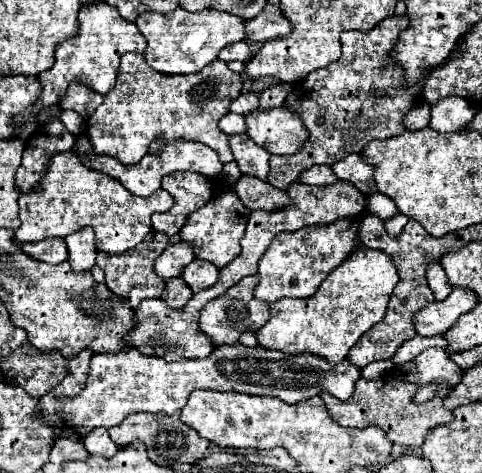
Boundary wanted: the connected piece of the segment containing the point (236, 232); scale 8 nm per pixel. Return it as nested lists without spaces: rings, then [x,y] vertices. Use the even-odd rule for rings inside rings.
[[[227,190],[227,192],[217,192],[213,196],[213,200],[209,200],[203,208],[199,208],[197,212],[193,212],[187,218],[187,224],[181,230],[181,240],[191,242],[195,248],[195,254],[201,260],[207,260],[211,264],[215,264],[217,268],[225,268],[227,264],[231,264],[239,252],[239,240],[245,232],[245,224],[247,224],[247,216],[249,216],[249,208],[245,208],[239,200],[239,196],[235,196],[235,190]]]

